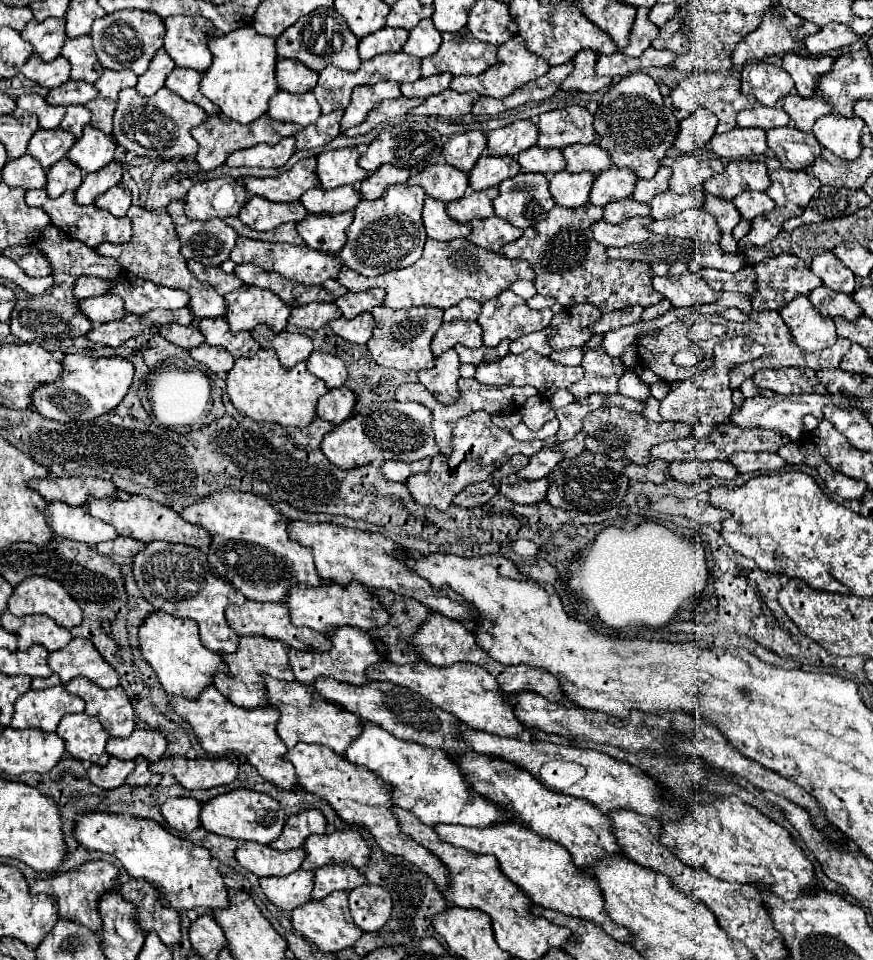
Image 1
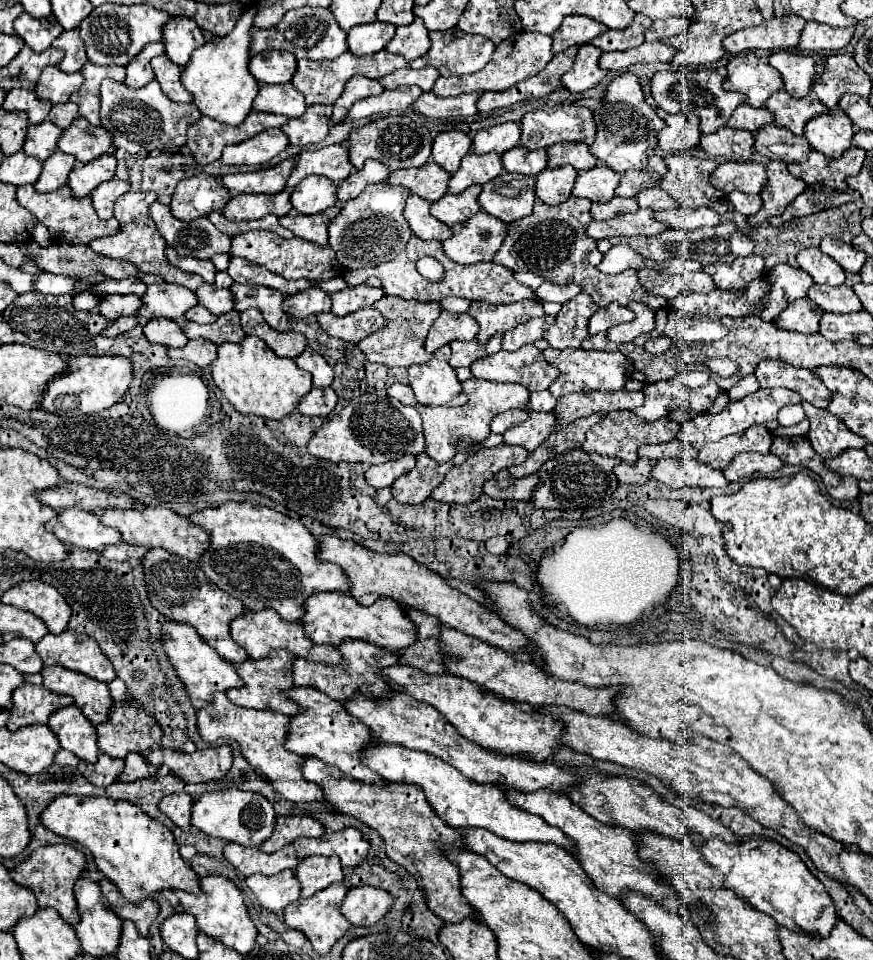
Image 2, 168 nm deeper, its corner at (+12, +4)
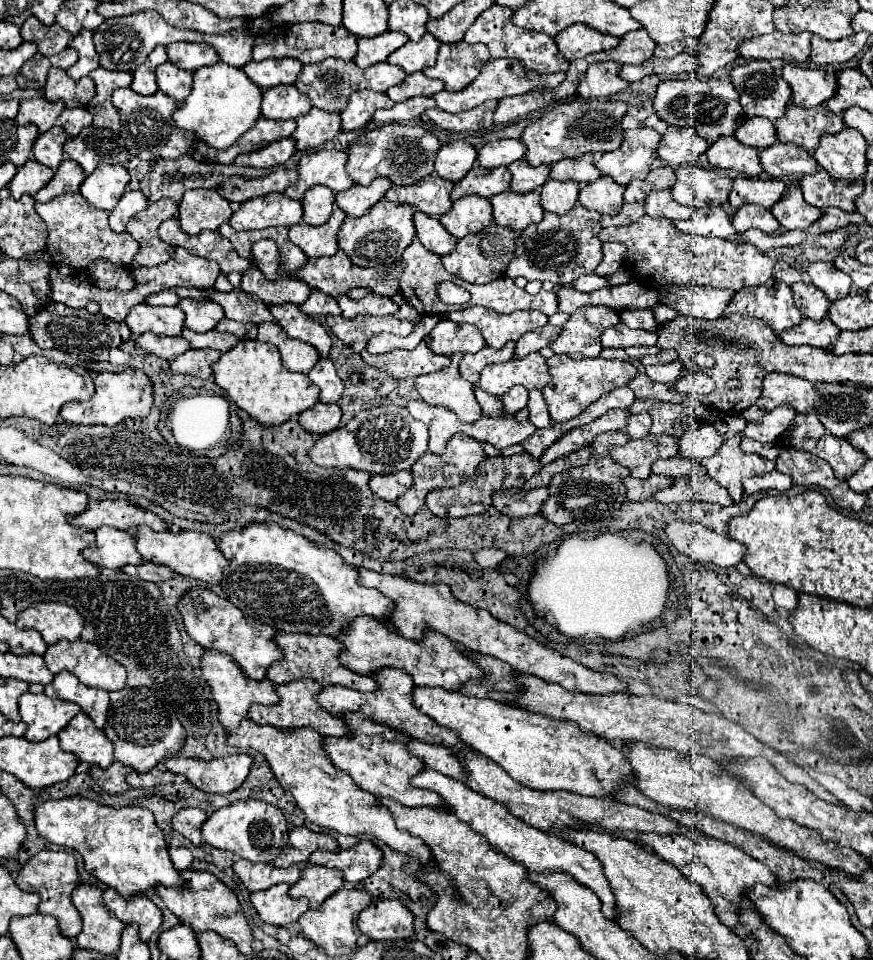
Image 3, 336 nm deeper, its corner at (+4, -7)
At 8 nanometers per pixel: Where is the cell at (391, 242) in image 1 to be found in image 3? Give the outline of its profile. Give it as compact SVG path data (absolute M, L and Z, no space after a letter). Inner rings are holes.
M379 200L361 218L345 218L339 230L339 248L347 252L349 260L363 268L373 268L397 260L403 250L415 240L413 228L413 208L407 204L391 204L389 200Z

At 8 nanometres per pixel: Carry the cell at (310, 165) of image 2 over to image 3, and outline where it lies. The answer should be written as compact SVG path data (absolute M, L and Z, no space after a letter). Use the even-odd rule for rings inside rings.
M321 150L315 154L305 154L297 166L297 182L291 184L283 194L293 200L303 200L303 194L317 184L329 186L335 194L351 188L353 180L345 172L347 154L339 150Z

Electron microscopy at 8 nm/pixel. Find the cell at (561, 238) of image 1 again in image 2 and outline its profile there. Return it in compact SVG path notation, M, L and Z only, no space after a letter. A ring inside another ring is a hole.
M569 197L565 203L555 207L537 201L533 213L509 225L507 237L501 249L495 253L493 261L499 265L509 267L511 271L531 271L541 275L545 281L555 285L579 285L583 293L591 295L591 299L599 307L607 307L609 303L617 301L621 305L629 305L631 301L639 301L651 309L661 309L667 305L667 299L647 293L637 283L637 271L627 269L623 275L605 275L599 273L597 265L603 255L597 249L597 241L587 237L587 225L593 221L591 217L591 201Z

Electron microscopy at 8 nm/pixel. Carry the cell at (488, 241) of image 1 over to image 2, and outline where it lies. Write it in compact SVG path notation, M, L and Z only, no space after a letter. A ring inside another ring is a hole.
M485 211L475 213L463 223L455 223L451 229L453 237L443 241L443 249L449 259L463 265L491 261L507 235L507 225Z

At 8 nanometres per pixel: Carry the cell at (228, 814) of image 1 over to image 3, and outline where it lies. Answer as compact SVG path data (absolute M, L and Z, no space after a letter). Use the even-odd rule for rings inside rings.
M237 800L205 820L201 826L203 838L207 844L219 850L229 850L251 862L269 862L273 864L281 848L287 846L289 826L283 812L261 800Z

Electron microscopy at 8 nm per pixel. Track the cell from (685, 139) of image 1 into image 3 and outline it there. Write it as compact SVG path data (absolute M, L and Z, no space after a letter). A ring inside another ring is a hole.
M669 126L659 142L659 158L669 162L669 166L689 166L693 164L709 144L695 132L695 128Z

